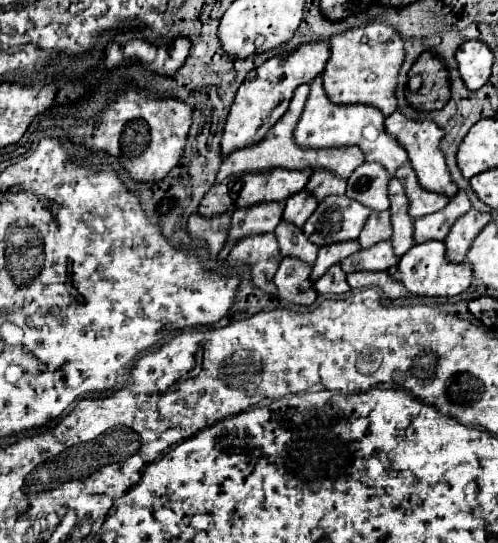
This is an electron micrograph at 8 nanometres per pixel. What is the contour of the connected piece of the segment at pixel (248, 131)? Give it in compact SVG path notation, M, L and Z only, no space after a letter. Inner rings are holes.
M305 44L303 48L297 48L295 52L287 56L275 56L269 58L265 64L255 68L245 82L239 86L237 96L231 104L225 128L223 128L223 138L221 138L221 158L227 154L247 148L253 144L259 144L263 136L283 118L283 114L289 108L289 102L293 98L293 90L305 82L311 82L317 78L325 62L329 58L329 44Z

